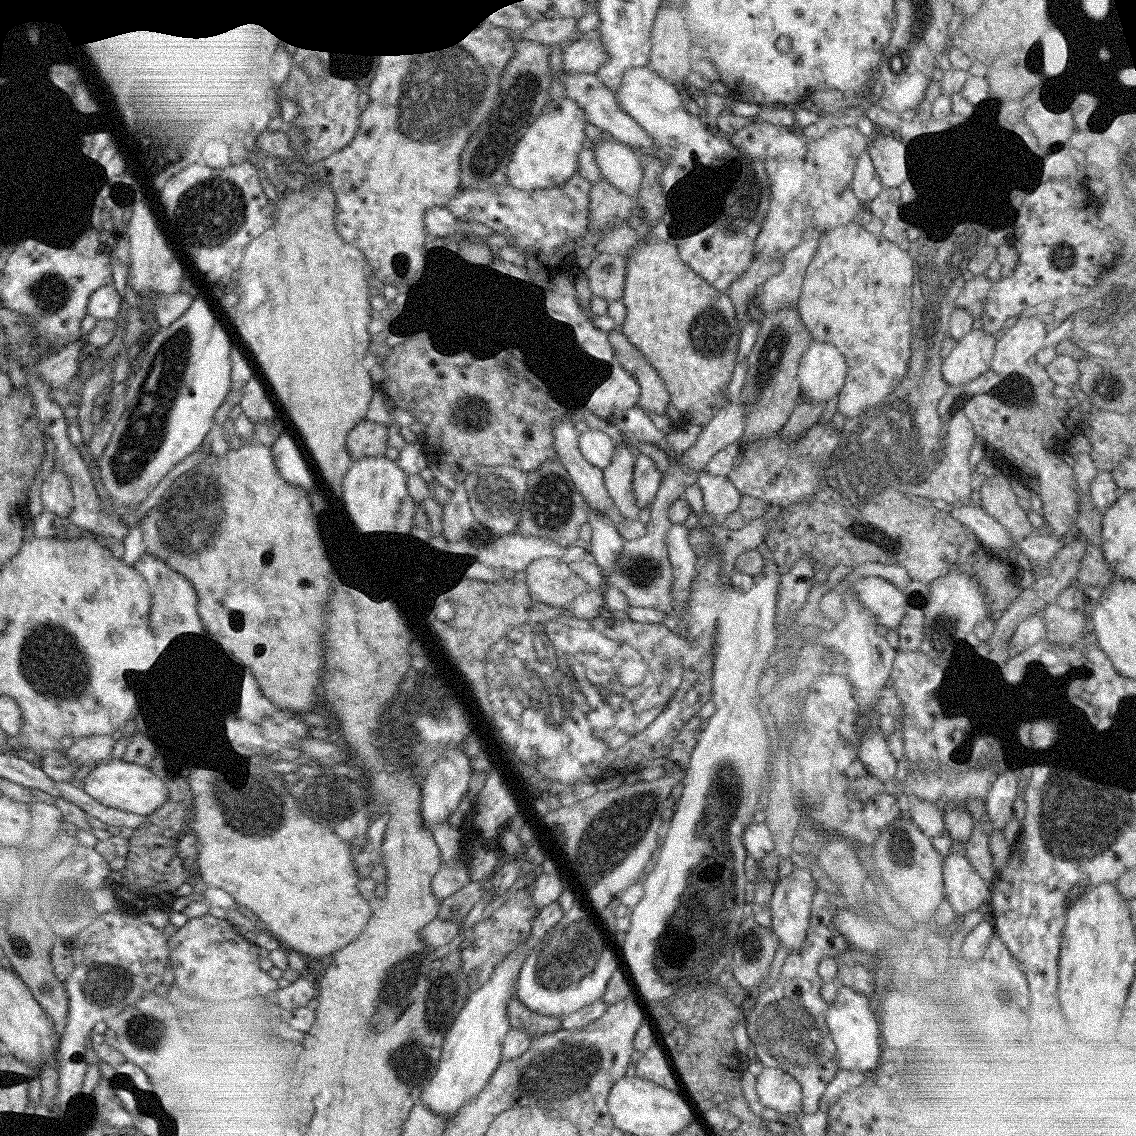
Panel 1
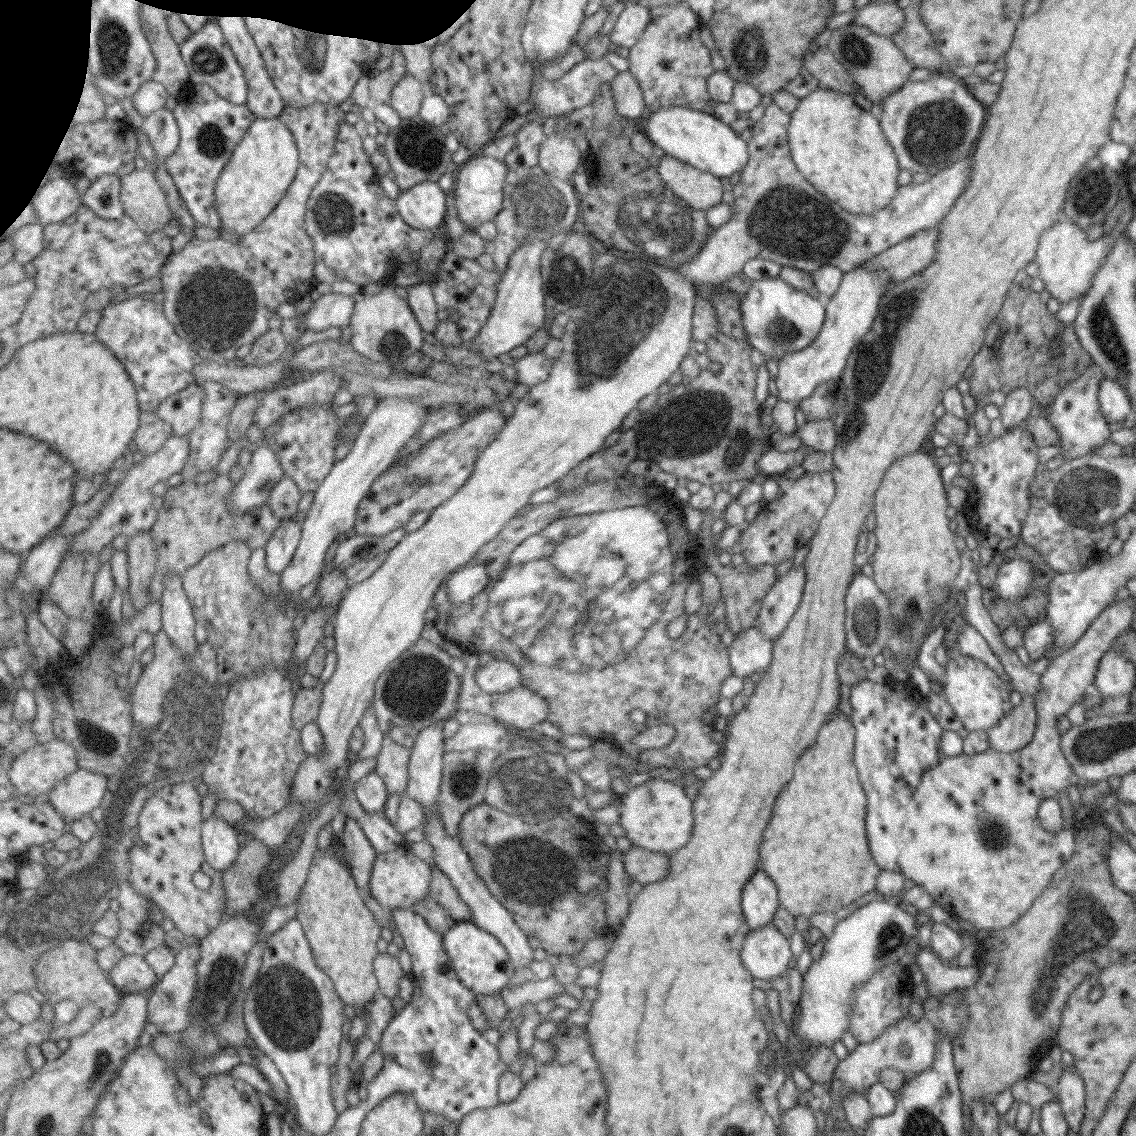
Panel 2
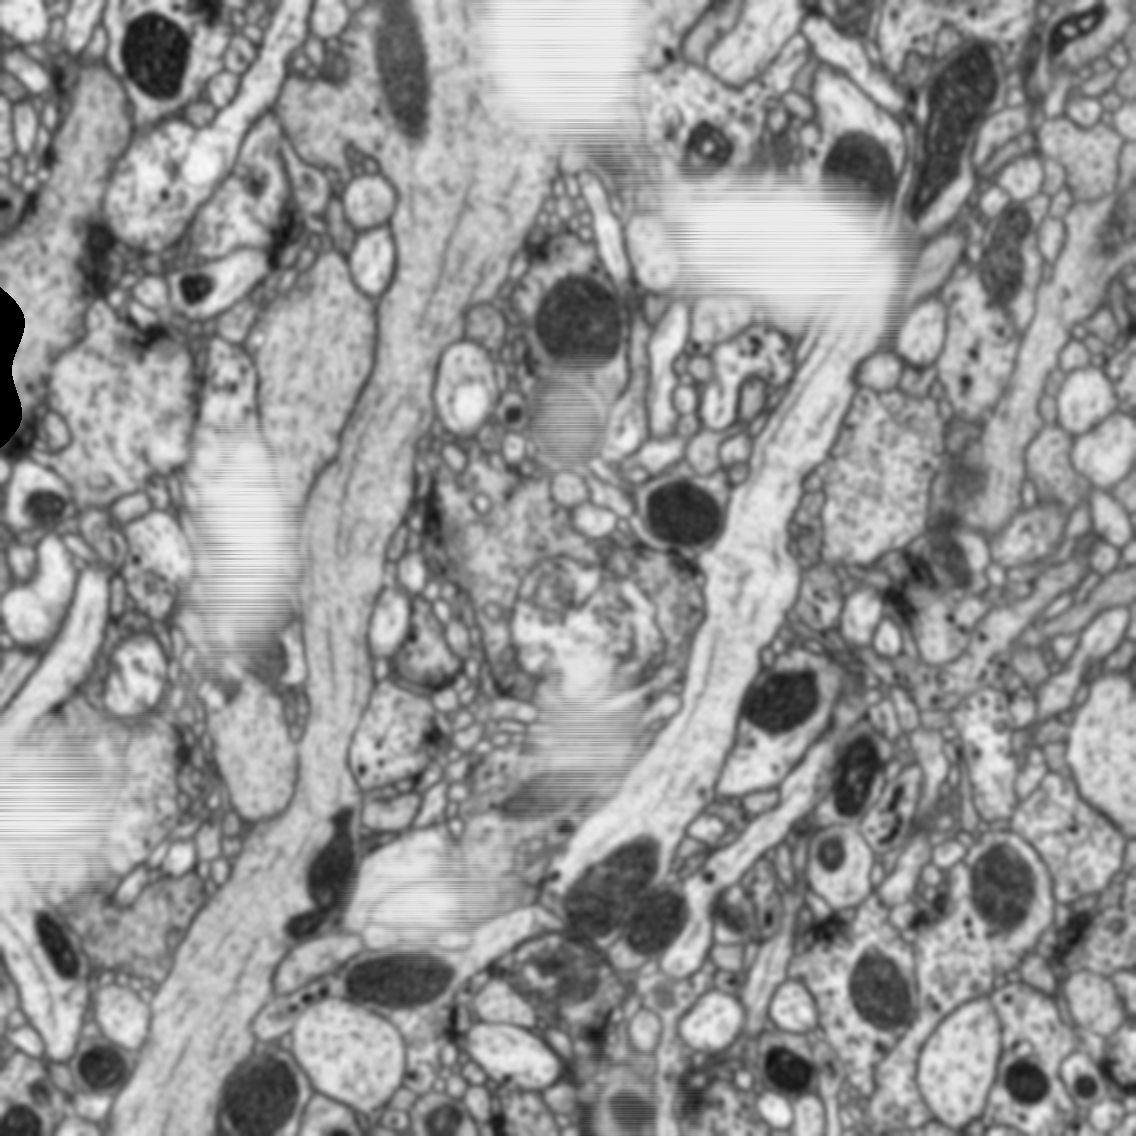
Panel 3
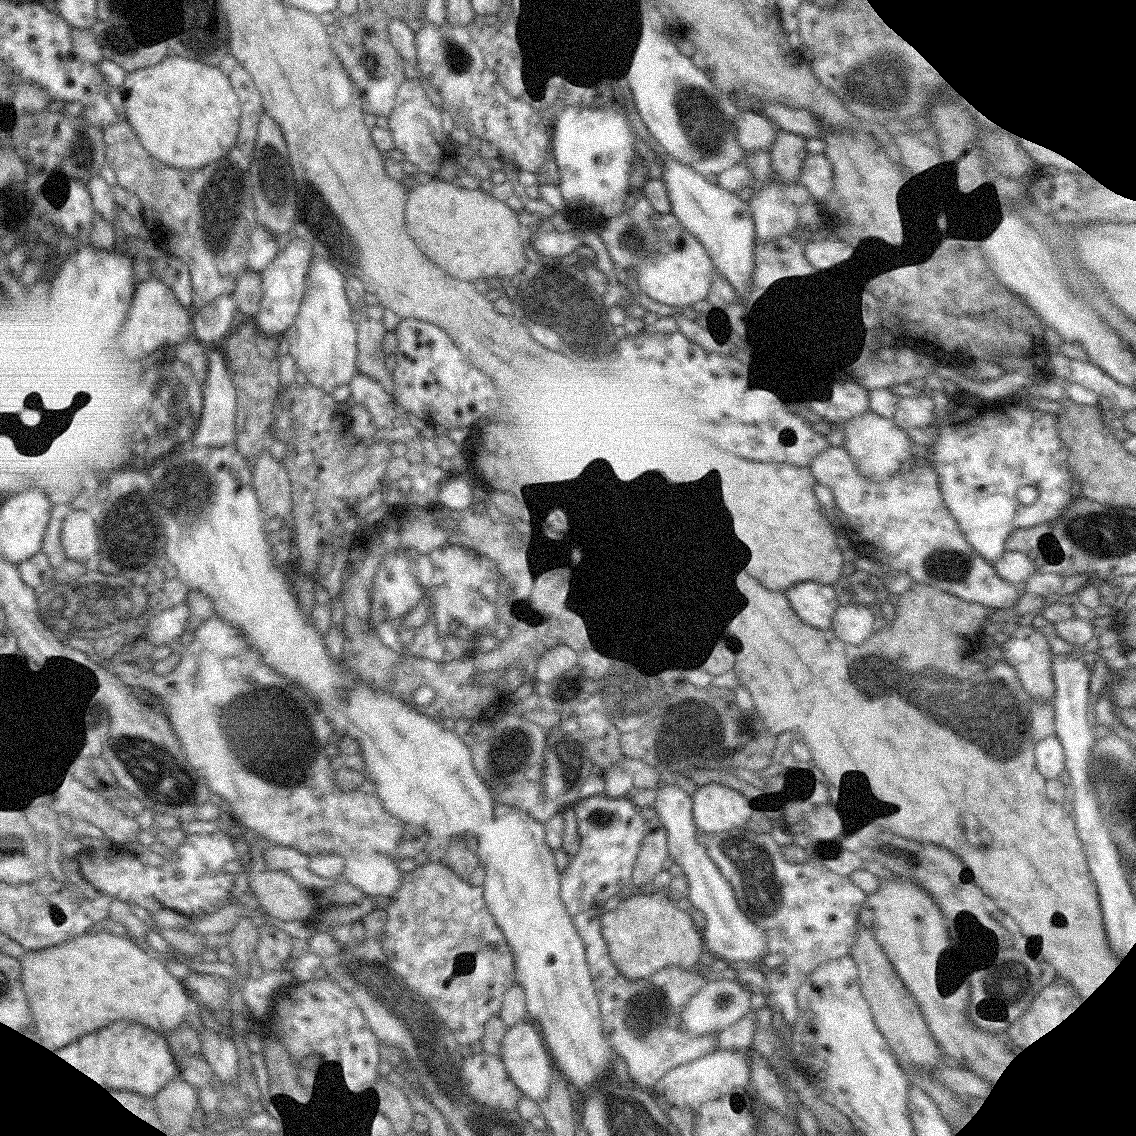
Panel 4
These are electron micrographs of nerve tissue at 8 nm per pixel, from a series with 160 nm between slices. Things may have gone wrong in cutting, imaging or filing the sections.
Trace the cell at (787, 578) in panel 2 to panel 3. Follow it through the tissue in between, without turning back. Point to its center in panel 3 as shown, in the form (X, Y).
(390, 626)

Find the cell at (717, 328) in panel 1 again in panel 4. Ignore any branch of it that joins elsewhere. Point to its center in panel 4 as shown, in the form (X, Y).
(649, 940)

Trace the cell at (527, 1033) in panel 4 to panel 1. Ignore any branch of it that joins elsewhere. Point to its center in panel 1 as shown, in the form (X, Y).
(821, 371)

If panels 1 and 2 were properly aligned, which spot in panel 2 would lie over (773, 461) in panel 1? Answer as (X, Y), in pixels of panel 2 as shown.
(270, 766)

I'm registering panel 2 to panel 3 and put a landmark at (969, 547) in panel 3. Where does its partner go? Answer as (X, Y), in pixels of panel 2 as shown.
(179, 673)

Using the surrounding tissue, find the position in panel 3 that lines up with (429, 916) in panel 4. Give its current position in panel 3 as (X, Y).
(870, 513)

